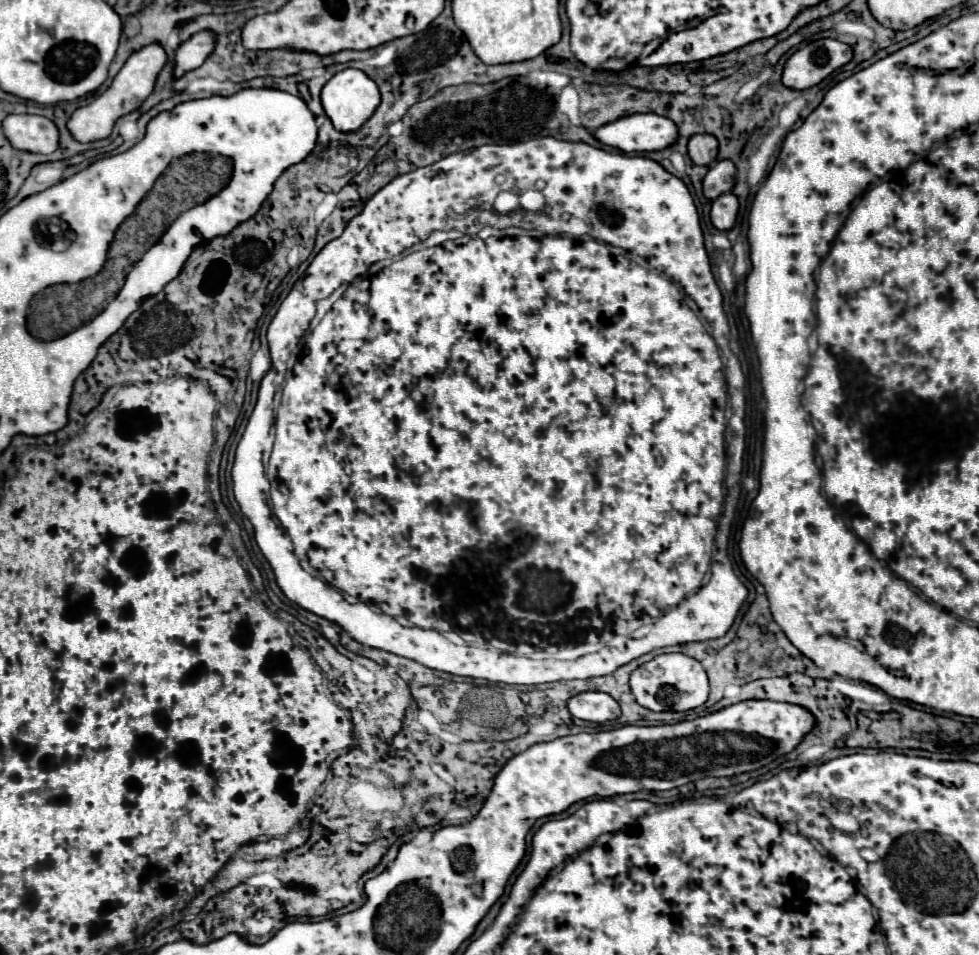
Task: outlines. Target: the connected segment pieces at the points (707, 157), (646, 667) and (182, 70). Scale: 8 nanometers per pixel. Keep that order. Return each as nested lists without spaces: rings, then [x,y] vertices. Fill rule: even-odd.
[[[694,134],[688,142],[688,154],[694,164],[708,166],[716,160],[718,140],[712,134]]]
[[[658,654],[630,674],[630,688],[636,702],[648,710],[690,710],[708,700],[708,678],[702,664],[686,654]]]
[[[200,32],[200,34],[194,34],[190,40],[186,40],[184,44],[180,44],[174,56],[172,76],[182,78],[186,72],[196,70],[214,50],[214,40],[216,36],[212,32]]]

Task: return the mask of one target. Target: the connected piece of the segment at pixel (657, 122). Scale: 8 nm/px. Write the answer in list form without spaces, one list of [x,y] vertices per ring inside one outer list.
[[[630,114],[610,124],[600,126],[594,136],[622,152],[652,152],[664,150],[678,140],[676,124],[658,114]]]

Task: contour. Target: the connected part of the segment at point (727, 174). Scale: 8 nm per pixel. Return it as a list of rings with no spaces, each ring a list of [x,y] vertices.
[[[720,160],[710,166],[708,174],[704,176],[704,196],[714,200],[724,192],[730,192],[736,182],[736,166],[730,160]]]

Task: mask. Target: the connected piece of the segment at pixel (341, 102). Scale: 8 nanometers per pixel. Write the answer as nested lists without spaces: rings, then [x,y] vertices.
[[[356,68],[340,70],[322,88],[322,106],[326,110],[326,116],[332,120],[334,128],[340,132],[358,130],[374,114],[378,104],[380,104],[380,90],[376,82],[370,76],[366,76],[362,70],[356,70]]]

